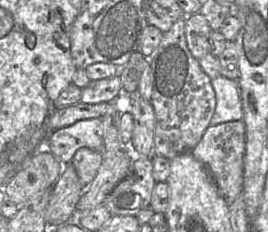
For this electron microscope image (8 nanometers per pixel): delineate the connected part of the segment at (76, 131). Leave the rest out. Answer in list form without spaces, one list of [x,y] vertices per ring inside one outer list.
[[[100,118],[78,121],[53,131],[48,137],[48,151],[62,164],[71,164],[74,154],[81,148],[103,150],[103,121]]]

